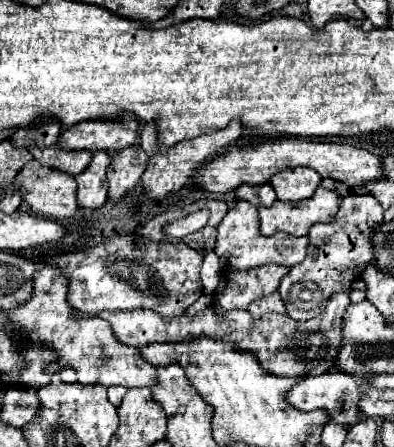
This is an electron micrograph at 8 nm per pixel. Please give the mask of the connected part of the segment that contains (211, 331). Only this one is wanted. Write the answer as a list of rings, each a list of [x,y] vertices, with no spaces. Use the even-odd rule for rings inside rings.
[[[333,293],[329,297],[327,307],[315,315],[309,321],[295,321],[287,313],[267,313],[259,319],[251,317],[245,309],[233,309],[233,311],[221,311],[221,307],[209,305],[195,317],[187,317],[183,313],[181,317],[163,319],[155,311],[141,309],[141,311],[105,311],[97,317],[105,319],[117,341],[129,347],[143,347],[149,343],[179,343],[189,341],[193,337],[213,337],[221,341],[229,341],[239,345],[241,349],[249,353],[257,353],[259,363],[275,373],[277,377],[309,377],[309,375],[321,375],[325,373],[325,367],[333,367],[339,341],[341,341],[341,315],[345,313],[345,307],[349,305],[349,293]],[[299,371],[311,371],[307,375],[299,375]]]

